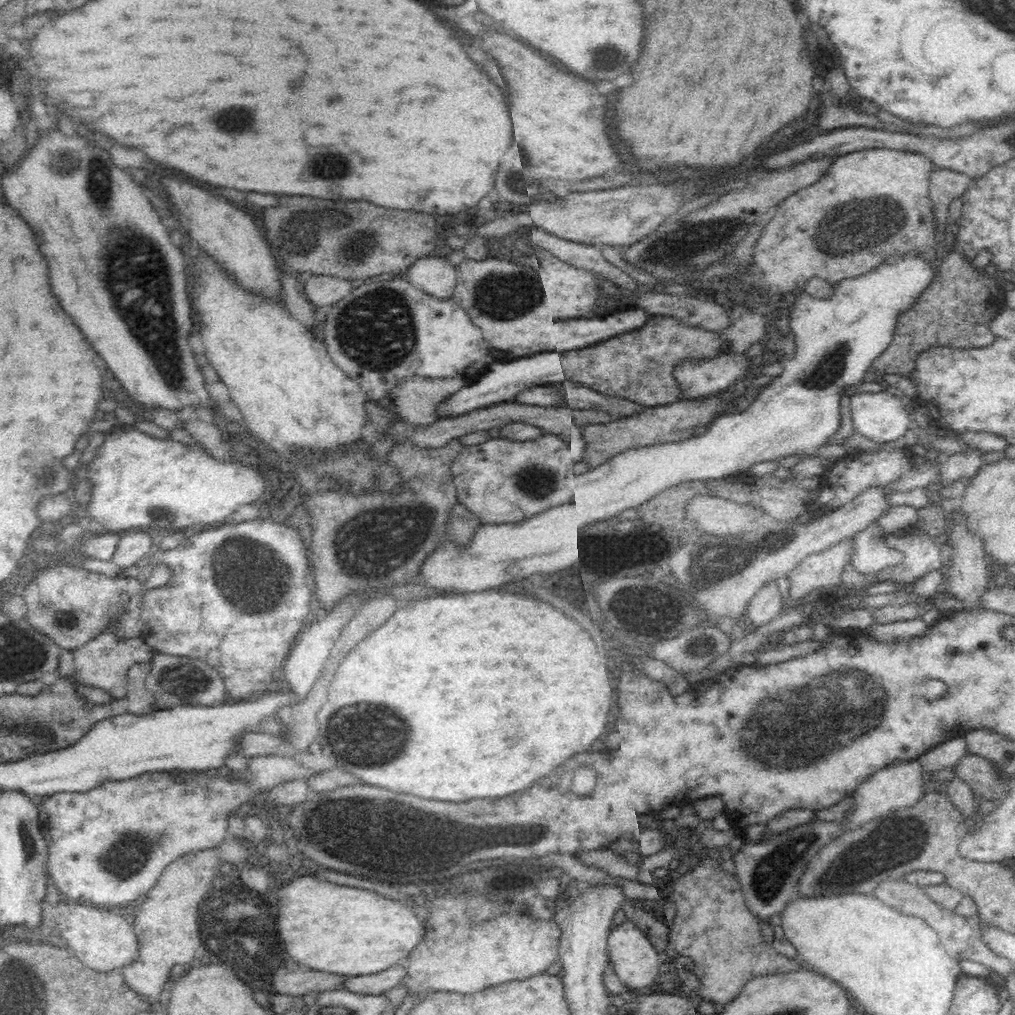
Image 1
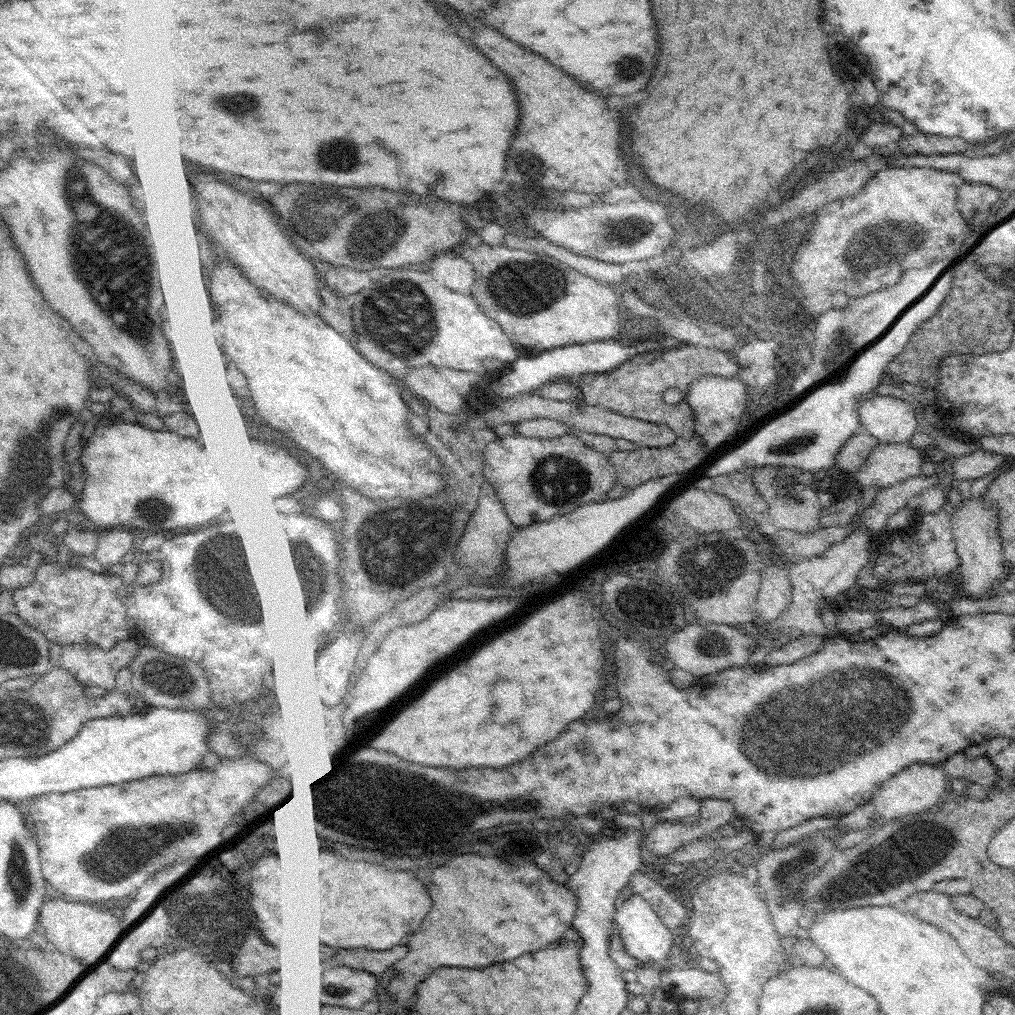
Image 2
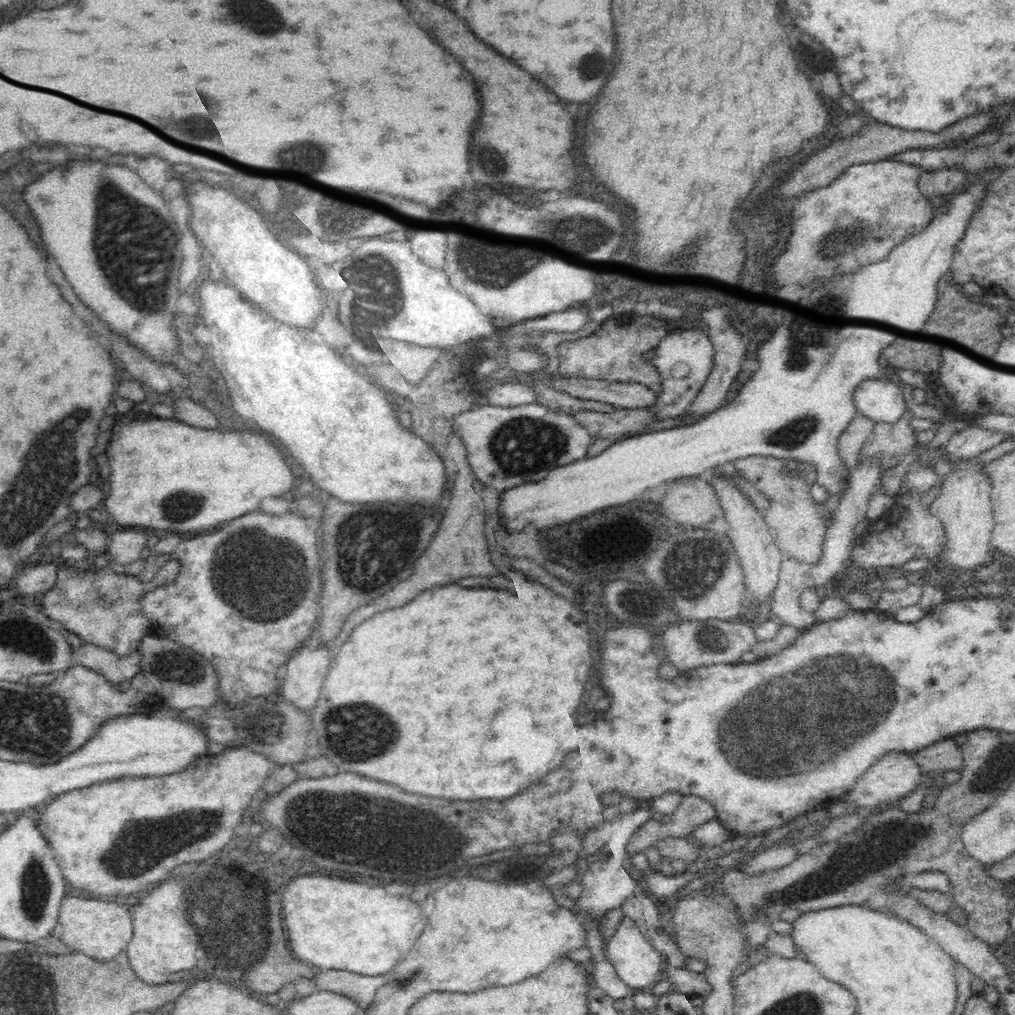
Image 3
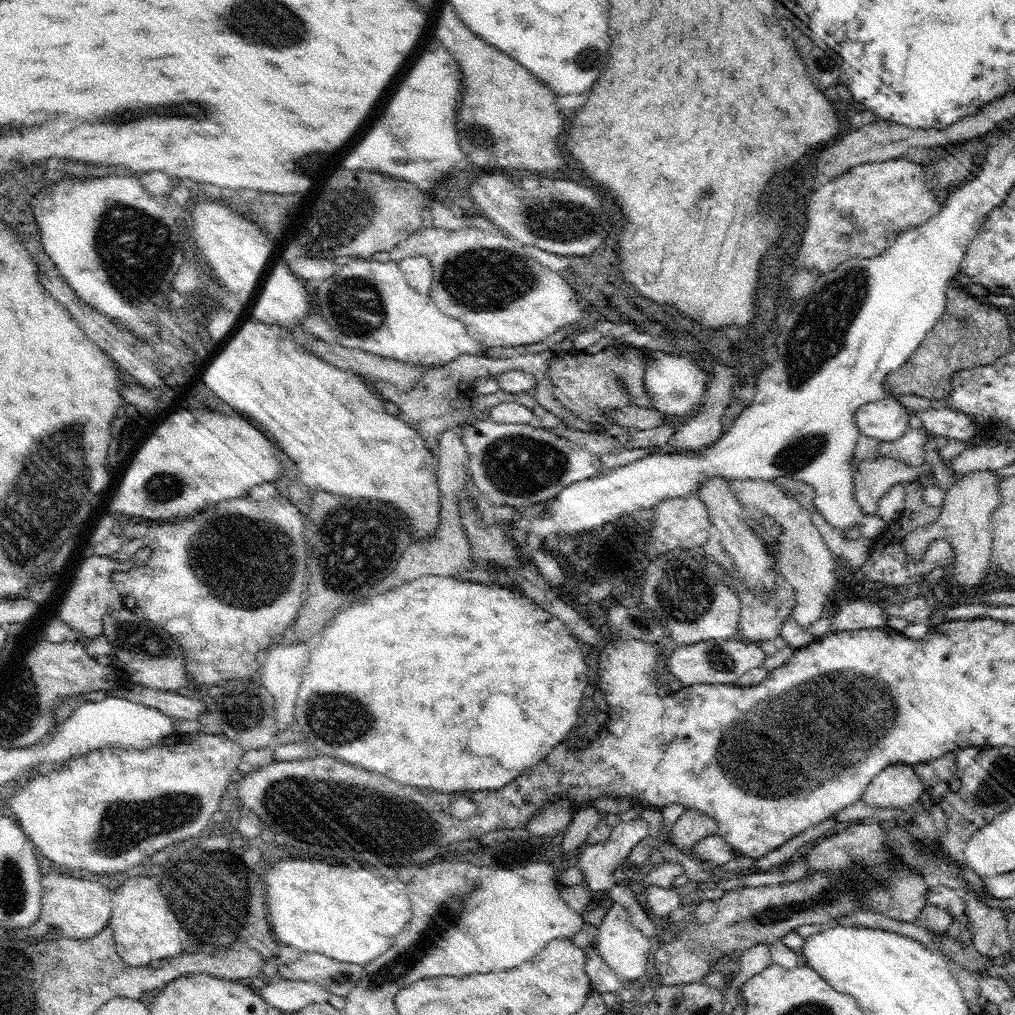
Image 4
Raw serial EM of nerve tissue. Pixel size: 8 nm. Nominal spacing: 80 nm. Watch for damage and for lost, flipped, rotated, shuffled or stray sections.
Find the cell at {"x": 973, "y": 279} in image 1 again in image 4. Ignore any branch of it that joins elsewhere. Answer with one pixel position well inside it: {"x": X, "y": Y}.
{"x": 970, "y": 335}

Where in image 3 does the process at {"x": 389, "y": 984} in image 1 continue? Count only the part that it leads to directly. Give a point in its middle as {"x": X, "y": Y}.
{"x": 362, "y": 990}

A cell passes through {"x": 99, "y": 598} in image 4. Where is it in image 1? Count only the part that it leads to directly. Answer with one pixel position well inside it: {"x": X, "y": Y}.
{"x": 69, "y": 604}

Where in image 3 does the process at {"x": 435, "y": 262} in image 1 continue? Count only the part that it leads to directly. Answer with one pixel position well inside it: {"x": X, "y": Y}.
{"x": 432, "y": 246}

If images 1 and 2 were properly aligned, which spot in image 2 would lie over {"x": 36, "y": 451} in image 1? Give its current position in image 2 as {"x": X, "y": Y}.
{"x": 21, "y": 443}

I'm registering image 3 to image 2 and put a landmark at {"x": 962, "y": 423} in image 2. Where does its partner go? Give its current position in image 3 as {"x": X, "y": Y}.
{"x": 951, "y": 407}

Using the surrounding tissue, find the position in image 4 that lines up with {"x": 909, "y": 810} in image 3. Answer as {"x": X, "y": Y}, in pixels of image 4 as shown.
{"x": 914, "y": 824}

